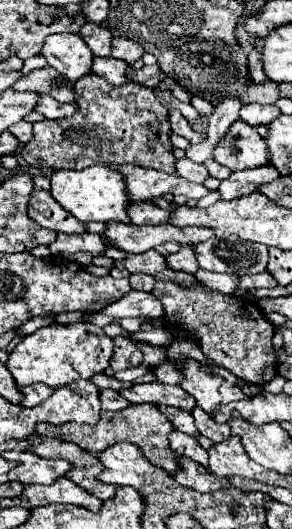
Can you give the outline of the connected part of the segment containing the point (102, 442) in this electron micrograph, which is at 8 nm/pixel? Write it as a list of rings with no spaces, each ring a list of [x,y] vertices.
[[[134,405],[122,411],[102,411],[102,419],[96,425],[78,425],[78,423],[64,423],[64,425],[50,425],[50,423],[38,423],[36,425],[36,433],[38,435],[48,435],[48,437],[58,437],[62,441],[74,441],[76,445],[80,445],[82,449],[90,451],[90,453],[100,453],[120,441],[128,441],[138,445],[144,455],[158,467],[166,469],[170,475],[178,473],[180,461],[176,457],[176,453],[170,449],[168,443],[168,435],[174,431],[174,425],[170,423],[170,419],[156,407],[156,405]]]

